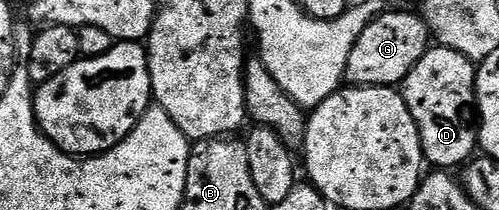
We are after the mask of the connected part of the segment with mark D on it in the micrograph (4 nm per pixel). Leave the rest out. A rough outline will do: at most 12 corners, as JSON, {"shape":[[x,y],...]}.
{"shape":[[434,45],[403,93],[433,168],[479,146],[477,72]]}

